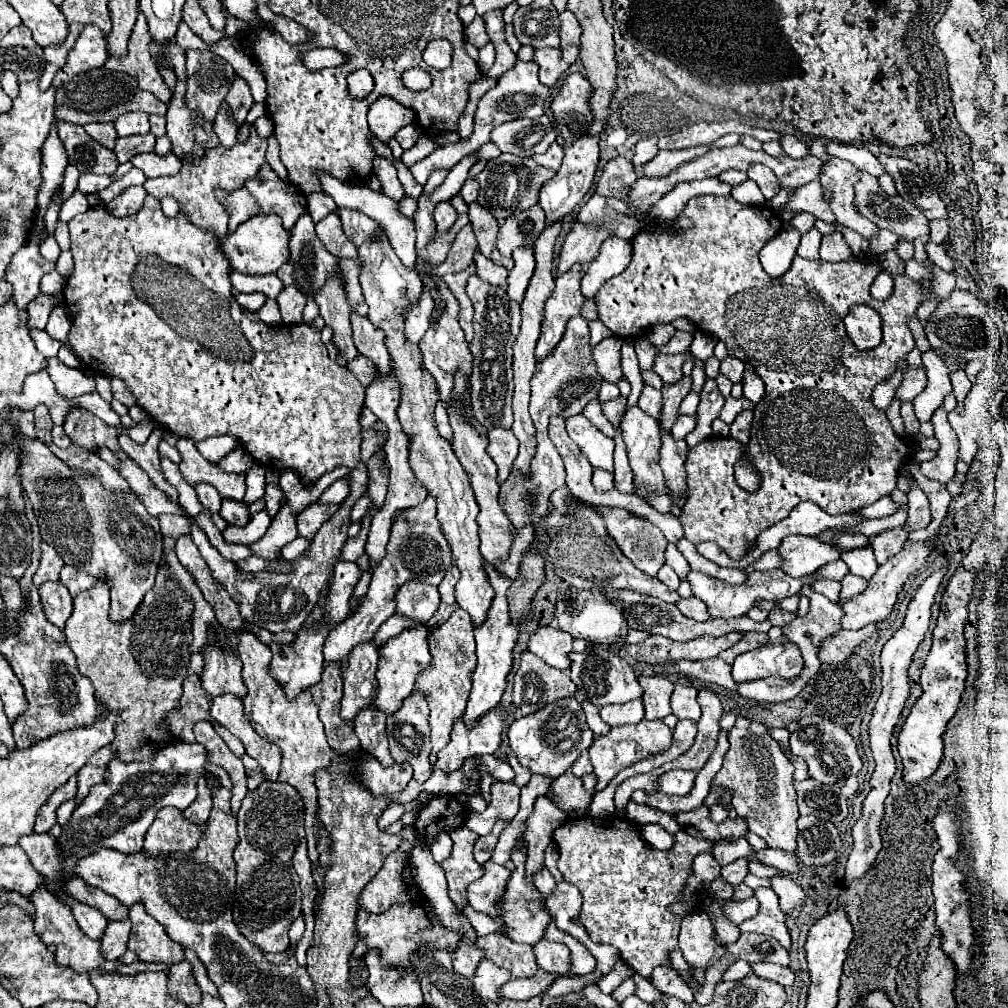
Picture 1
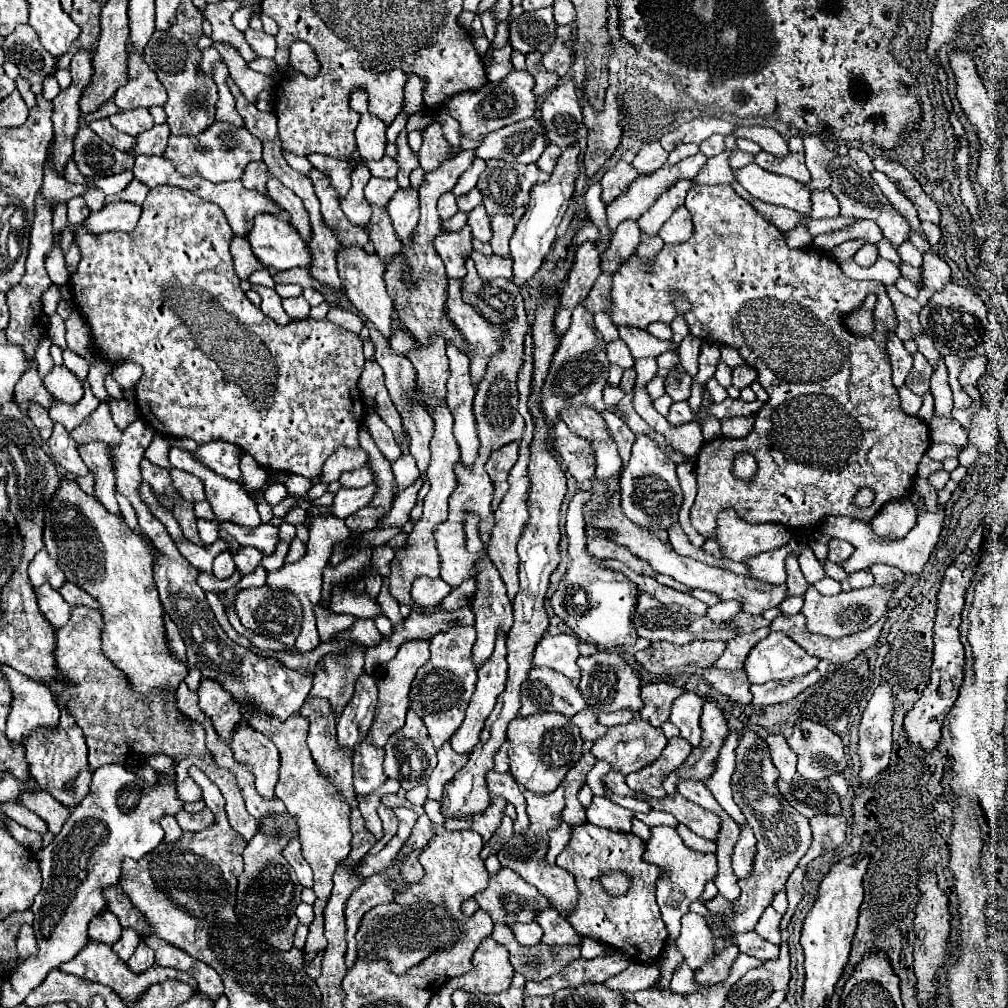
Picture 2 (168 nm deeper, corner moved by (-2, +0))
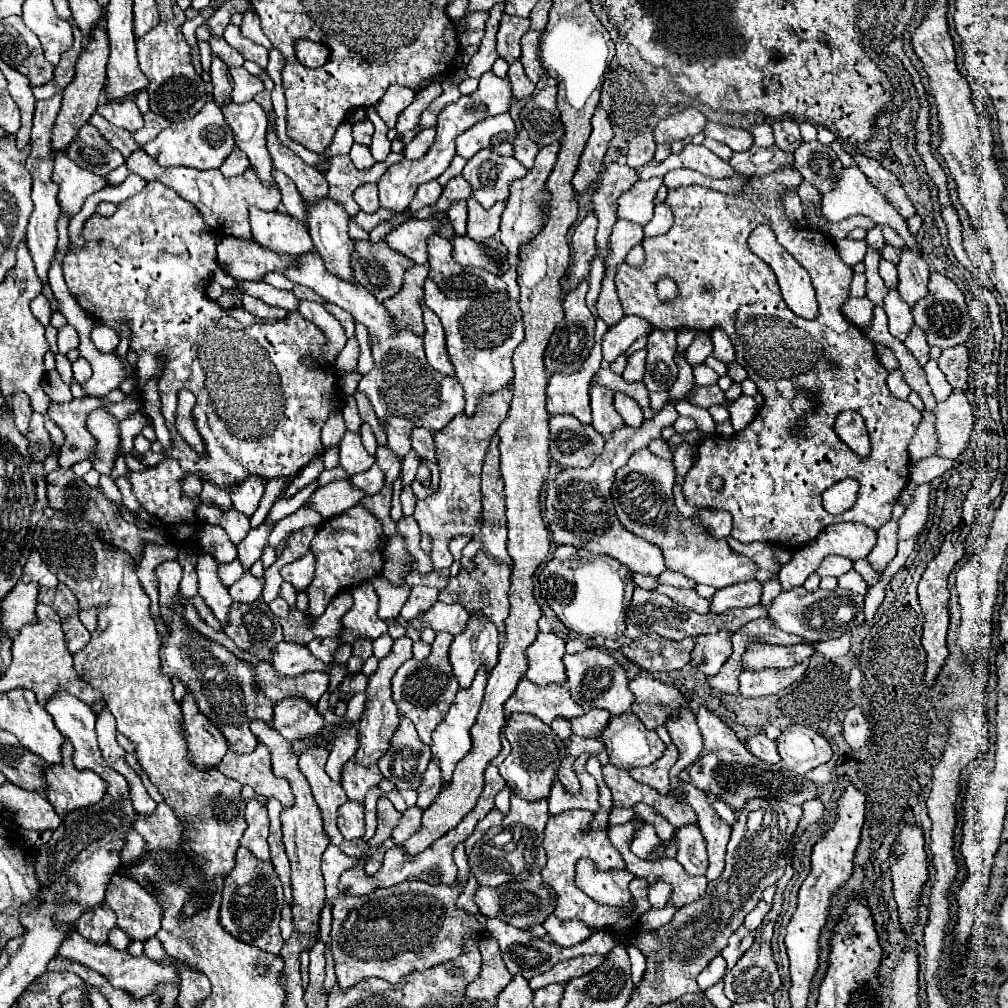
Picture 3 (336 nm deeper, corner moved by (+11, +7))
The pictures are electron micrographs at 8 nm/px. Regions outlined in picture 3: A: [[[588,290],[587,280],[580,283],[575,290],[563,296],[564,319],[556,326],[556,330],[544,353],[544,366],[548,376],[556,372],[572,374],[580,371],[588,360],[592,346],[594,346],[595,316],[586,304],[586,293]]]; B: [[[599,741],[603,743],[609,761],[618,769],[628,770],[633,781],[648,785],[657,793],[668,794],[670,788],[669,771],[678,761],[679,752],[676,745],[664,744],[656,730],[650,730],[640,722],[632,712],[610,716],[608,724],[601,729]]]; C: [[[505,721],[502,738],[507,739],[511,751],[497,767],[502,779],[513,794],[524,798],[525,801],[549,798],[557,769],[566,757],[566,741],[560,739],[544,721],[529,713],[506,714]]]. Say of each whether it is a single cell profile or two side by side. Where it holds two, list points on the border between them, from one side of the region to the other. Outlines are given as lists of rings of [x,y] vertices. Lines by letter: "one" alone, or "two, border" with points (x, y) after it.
A: one
B: two, border (665, 744), (662, 754), (655, 760), (649, 764), (634, 766), (628, 770)
C: one

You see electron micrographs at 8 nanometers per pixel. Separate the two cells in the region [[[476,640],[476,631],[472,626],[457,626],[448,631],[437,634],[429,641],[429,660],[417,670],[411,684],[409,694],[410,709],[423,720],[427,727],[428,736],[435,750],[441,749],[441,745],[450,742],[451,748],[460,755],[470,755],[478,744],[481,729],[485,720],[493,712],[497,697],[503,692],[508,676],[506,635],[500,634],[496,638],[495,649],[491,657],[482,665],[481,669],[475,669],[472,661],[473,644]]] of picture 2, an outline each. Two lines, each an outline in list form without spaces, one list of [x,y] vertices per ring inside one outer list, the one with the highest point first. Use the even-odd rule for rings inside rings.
[[[457,626],[437,634],[429,641],[429,660],[417,670],[409,694],[410,709],[423,720],[435,750],[441,749],[463,723],[467,705],[475,692],[478,669],[472,661],[476,631],[472,626]]]
[[[500,632],[496,638],[493,654],[481,665],[481,669],[478,669],[478,680],[476,682],[475,692],[469,705],[467,705],[463,723],[459,726],[457,732],[454,732],[451,739],[448,740],[451,748],[457,752],[457,754],[470,755],[470,752],[472,752],[473,748],[478,744],[478,740],[480,740],[479,736],[481,729],[484,728],[485,720],[490,716],[490,712],[493,712],[497,697],[500,696],[505,688],[508,676],[507,654],[506,635]]]

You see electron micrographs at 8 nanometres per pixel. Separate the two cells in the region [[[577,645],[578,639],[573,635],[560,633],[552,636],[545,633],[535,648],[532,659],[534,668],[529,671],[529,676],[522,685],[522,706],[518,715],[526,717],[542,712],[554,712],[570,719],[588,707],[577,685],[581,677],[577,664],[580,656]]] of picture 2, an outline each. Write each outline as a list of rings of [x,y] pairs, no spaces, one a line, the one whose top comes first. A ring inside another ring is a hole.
[[[545,633],[534,652],[534,666],[550,668],[554,672],[569,678],[569,681],[580,681],[581,673],[578,668],[579,658],[578,639],[563,633],[553,635]]]
[[[538,666],[529,671],[522,685],[521,704],[518,715],[524,717],[554,712],[570,719],[588,707],[577,682],[569,681],[560,672]]]

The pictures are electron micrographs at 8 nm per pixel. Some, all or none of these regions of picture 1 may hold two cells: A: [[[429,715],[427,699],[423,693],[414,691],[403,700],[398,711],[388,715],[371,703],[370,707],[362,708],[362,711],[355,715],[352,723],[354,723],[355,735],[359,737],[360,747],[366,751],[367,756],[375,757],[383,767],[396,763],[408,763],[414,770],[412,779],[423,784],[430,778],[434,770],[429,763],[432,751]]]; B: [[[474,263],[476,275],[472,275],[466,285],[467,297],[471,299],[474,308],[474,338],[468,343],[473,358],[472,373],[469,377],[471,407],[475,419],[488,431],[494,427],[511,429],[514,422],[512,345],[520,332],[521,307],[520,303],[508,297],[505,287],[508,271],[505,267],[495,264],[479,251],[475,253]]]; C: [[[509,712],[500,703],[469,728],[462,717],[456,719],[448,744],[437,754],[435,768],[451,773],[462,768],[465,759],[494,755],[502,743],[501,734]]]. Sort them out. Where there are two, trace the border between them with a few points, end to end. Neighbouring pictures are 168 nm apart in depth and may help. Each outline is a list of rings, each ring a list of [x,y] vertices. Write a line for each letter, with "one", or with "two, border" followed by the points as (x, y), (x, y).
A: two, border (388, 715), (385, 719), (387, 747), (390, 756), (396, 762)
B: two, border (476, 276), (488, 283), (504, 286)
C: one

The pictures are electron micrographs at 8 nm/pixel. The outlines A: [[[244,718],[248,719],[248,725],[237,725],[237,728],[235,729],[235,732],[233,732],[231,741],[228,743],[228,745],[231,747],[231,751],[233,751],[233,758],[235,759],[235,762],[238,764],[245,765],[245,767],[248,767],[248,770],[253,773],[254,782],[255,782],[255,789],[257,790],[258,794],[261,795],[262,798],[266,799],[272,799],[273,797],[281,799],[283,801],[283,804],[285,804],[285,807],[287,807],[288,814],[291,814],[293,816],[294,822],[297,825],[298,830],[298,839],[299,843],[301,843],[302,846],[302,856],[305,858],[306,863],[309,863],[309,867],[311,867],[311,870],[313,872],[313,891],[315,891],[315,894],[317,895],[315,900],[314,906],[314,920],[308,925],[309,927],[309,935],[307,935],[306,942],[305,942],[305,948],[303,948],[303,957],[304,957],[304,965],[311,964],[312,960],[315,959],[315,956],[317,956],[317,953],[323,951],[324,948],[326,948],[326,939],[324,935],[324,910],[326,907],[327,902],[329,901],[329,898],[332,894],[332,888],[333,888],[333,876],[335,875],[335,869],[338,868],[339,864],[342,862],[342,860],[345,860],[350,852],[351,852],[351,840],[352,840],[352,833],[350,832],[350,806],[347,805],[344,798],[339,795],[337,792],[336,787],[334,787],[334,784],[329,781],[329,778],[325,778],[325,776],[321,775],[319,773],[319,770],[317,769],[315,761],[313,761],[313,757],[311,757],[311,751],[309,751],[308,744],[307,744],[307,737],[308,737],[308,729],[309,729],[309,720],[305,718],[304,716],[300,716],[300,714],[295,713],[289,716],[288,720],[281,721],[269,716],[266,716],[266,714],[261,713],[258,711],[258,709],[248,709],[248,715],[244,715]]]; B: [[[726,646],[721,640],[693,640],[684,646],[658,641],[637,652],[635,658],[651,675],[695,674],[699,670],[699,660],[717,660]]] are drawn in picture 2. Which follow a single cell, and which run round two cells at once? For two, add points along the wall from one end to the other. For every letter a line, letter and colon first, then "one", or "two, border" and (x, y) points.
A: two, border (248, 725), (260, 731), (274, 745), (278, 752), (279, 767), (274, 788), (275, 796)
B: one

